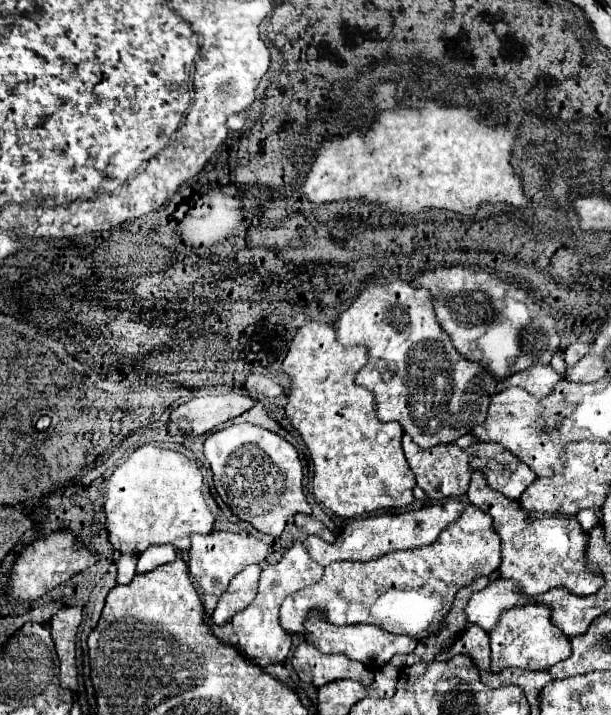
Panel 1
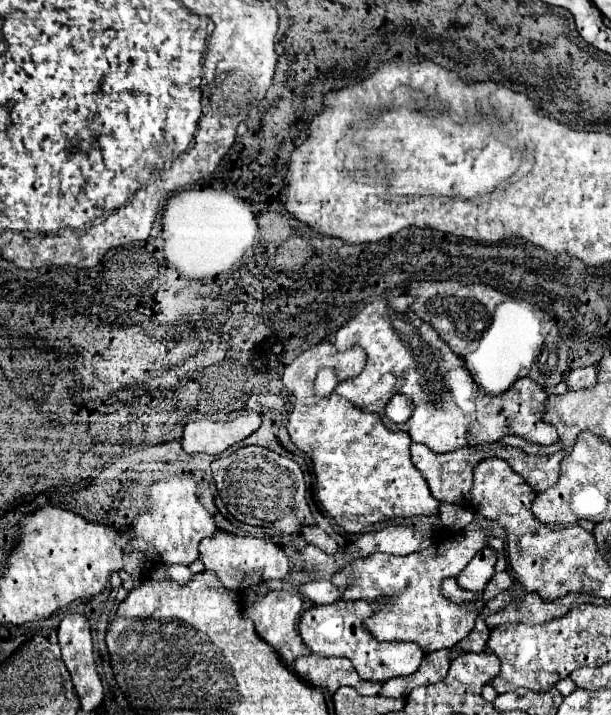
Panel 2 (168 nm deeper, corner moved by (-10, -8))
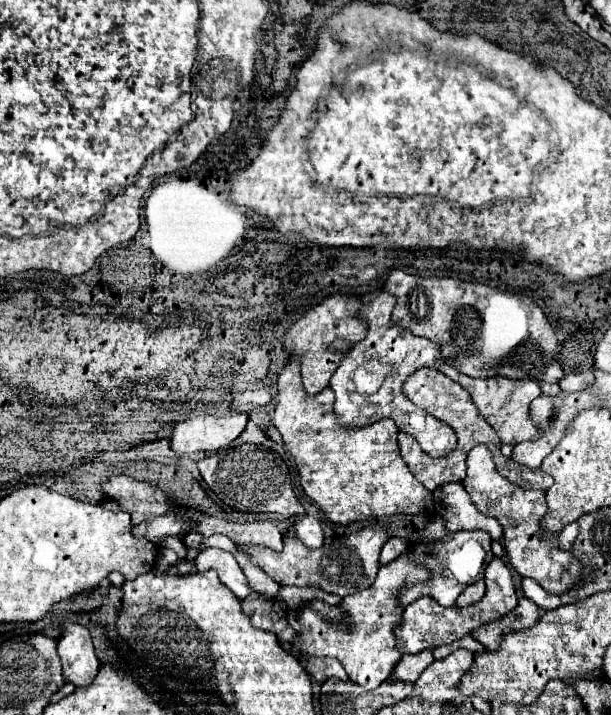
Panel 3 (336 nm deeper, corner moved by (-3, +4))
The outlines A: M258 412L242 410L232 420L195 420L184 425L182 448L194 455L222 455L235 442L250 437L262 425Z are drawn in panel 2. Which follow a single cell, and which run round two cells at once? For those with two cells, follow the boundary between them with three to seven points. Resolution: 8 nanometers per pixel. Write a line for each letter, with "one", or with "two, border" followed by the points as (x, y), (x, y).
A: one

